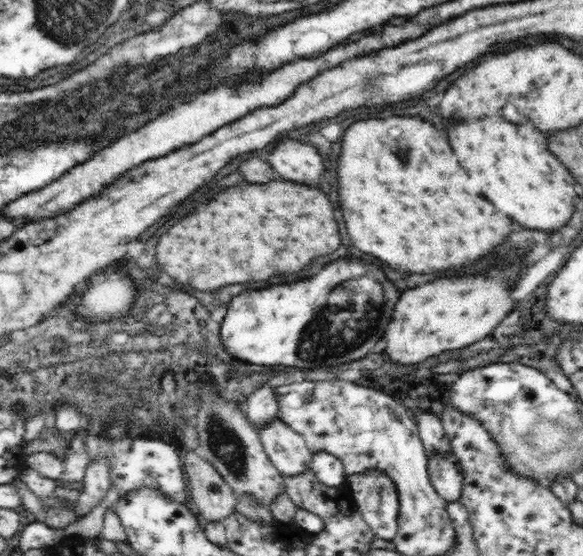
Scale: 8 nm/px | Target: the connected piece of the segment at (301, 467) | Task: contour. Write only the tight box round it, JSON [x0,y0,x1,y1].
[258,418,313,477]

